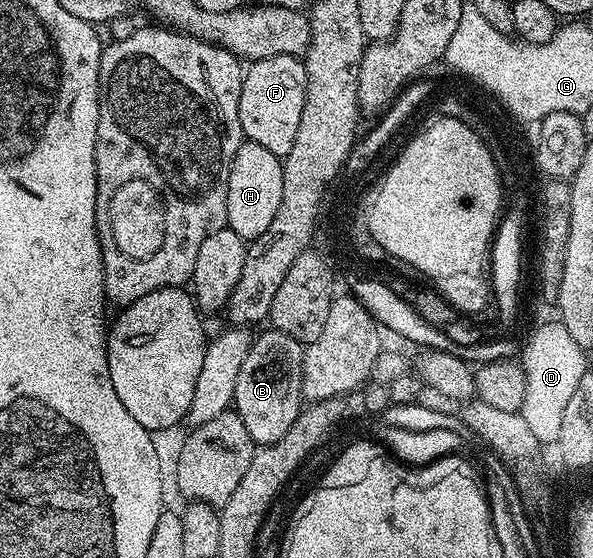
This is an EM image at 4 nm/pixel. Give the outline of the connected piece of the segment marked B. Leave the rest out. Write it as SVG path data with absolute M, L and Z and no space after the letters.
M268 330L260 337L254 339L249 348L246 360L243 362L243 370L239 370L239 382L235 382L235 394L233 395L232 407L243 418L243 426L247 426L247 434L251 434L254 445L264 446L279 442L287 430L299 418L303 407L301 394L301 358L303 346L291 334L283 334L276 330Z

